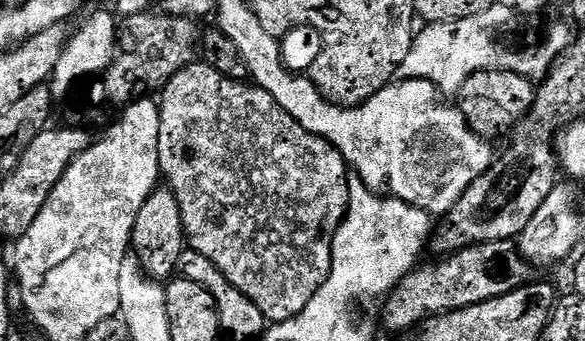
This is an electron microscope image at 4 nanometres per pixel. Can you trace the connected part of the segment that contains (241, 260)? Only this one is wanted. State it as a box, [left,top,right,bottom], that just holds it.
[158,62,349,322]

